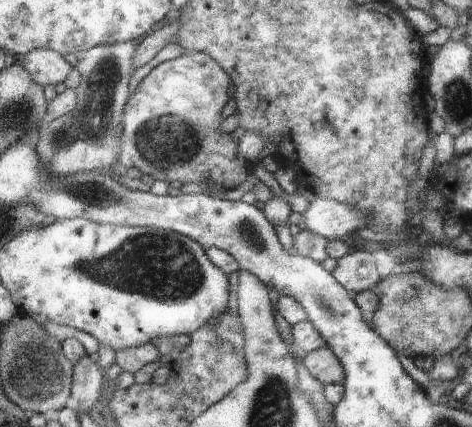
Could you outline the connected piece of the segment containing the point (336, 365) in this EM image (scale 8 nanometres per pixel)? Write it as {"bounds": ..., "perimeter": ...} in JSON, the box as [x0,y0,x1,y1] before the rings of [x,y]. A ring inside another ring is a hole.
{"bounds":[303,345,345,385],"perimeter":[[[326,345],[311,351],[303,359],[307,371],[324,385],[342,384],[345,378],[344,366],[336,353]]]}

